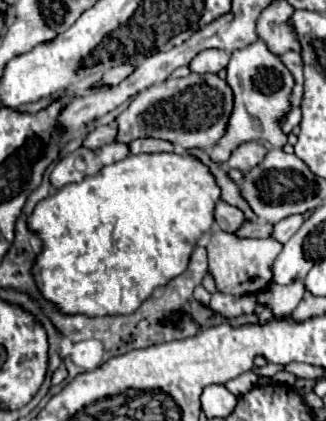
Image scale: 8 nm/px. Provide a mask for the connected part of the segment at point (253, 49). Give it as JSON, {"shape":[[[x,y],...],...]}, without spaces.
{"shape":[[[262,39],[236,49],[230,57],[230,63],[226,67],[228,71],[228,85],[234,91],[234,111],[228,121],[226,135],[218,141],[218,145],[210,151],[210,159],[214,163],[226,163],[234,147],[246,141],[268,141],[272,147],[286,145],[286,135],[280,129],[280,119],[290,111],[288,95],[292,91],[294,79],[292,73],[280,63],[280,59],[270,53]]]}

